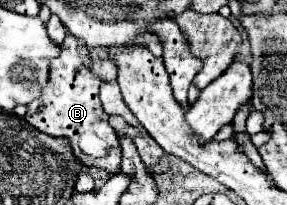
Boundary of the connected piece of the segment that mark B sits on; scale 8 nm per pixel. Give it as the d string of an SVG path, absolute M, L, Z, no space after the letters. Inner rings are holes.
M68 34L60 44L60 56L52 60L48 84L44 86L42 96L28 104L26 122L48 136L66 138L80 164L88 168L106 170L108 174L120 174L120 142L116 140L116 132L108 124L108 114L102 110L98 98L100 76L96 76L96 72L88 68L88 60L90 56L88 48L84 48L84 42Z

